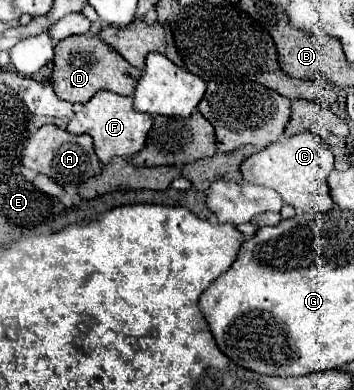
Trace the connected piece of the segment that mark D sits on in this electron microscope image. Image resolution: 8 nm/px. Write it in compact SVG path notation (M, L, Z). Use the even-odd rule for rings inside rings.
M92 34L68 36L54 46L54 70L50 76L50 84L54 92L66 102L84 104L100 90L132 96L138 78L140 78L140 70L128 64L120 54L114 52L114 48L110 48L98 36Z

